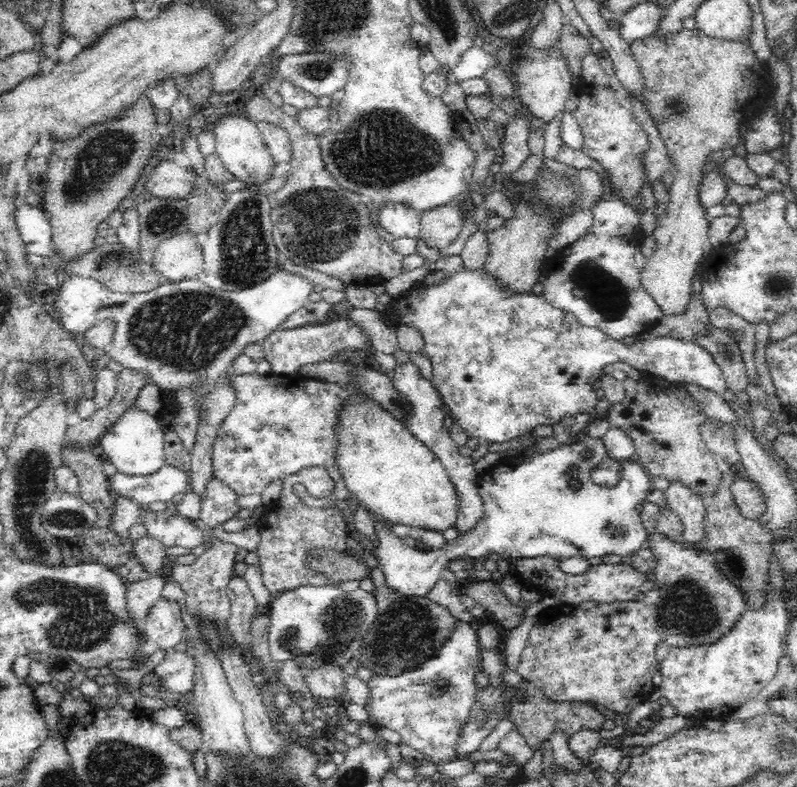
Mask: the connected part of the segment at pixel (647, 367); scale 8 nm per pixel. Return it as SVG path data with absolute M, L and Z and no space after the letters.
M461 255L440 257L431 269L446 271L448 280L430 288L423 288L420 284L412 287L392 298L384 308L384 314L392 324L400 321L420 327L432 363L432 381L449 410L448 414L469 438L476 438L482 445L518 438L539 425L554 426L566 416L592 413L597 400L589 388L602 369L614 362L627 362L636 370L654 373L669 381L696 382L718 394L726 392L721 368L713 361L712 355L692 341L658 337L626 344L599 328L584 326L572 313L556 308L543 295L528 292L509 296L483 268L463 270L461 266Z

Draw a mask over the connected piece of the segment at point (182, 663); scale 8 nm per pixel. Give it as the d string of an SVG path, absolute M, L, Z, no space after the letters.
M171 651L153 671L164 690L182 695L193 688L194 666L192 658L185 652Z

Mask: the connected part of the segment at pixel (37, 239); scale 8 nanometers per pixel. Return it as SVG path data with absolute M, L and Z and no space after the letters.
M17 204L14 219L29 253L52 258L54 265L63 264L64 260L59 260L51 250L51 224L43 206Z

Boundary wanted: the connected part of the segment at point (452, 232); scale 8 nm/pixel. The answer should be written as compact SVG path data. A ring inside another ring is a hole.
M447 205L424 211L420 218L419 238L426 246L442 250L456 241L464 222L458 206Z

